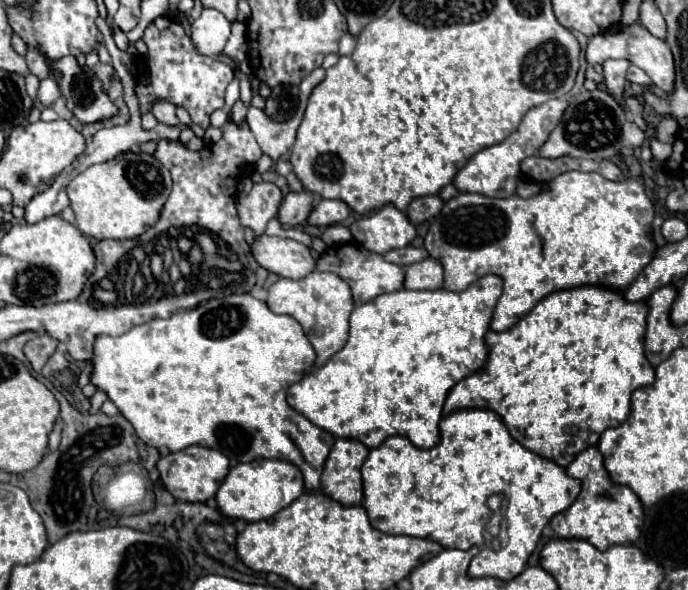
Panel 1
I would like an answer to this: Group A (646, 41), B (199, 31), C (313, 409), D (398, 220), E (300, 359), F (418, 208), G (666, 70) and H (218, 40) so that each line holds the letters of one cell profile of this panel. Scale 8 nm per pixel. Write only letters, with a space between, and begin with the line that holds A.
A G
B H
C
D
E
F

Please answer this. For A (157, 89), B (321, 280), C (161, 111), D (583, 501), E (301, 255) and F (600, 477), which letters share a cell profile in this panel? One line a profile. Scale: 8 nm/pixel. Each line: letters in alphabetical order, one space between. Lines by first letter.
A
B
C
D F
E

